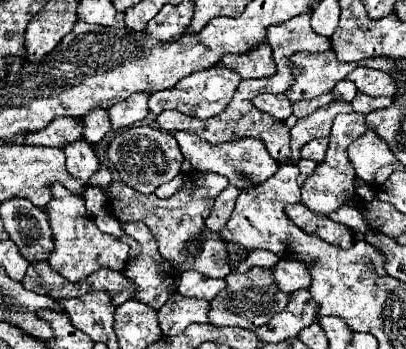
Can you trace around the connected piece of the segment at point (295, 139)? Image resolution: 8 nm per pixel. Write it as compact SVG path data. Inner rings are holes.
M331 102L331 104L327 104L319 110L315 110L313 114L299 118L297 124L291 128L291 154L293 154L295 164L301 158L297 154L299 154L303 144L311 142L313 138L327 136L331 132L331 124L333 124L335 116L341 114L341 112L351 112L351 110L353 108L351 108L349 102Z

